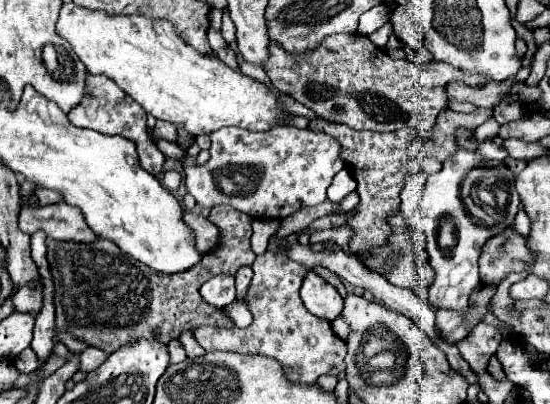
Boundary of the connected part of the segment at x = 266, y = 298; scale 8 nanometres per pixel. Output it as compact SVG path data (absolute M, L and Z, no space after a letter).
M265 252L251 264L253 280L247 292L247 304L253 312L253 324L245 330L241 328L219 328L219 326L197 326L191 330L201 348L227 350L237 354L259 354L281 362L289 380L301 384L313 384L321 374L341 374L345 372L345 342L335 336L331 324L313 316L299 298L299 288L303 284L307 268L299 262L289 260L279 252Z

